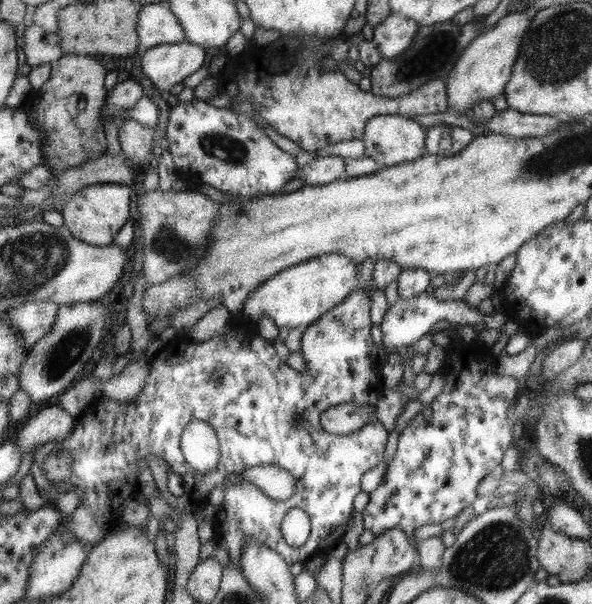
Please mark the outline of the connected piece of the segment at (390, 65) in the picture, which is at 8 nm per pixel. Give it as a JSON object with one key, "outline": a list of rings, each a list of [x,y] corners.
{"outline":[[[452,21],[435,23],[429,26],[420,26],[414,36],[412,45],[394,59],[384,59],[378,65],[371,67],[371,91],[374,95],[392,98],[416,91],[429,81],[446,77],[468,44],[480,34],[480,23],[466,23],[458,25]]]}

